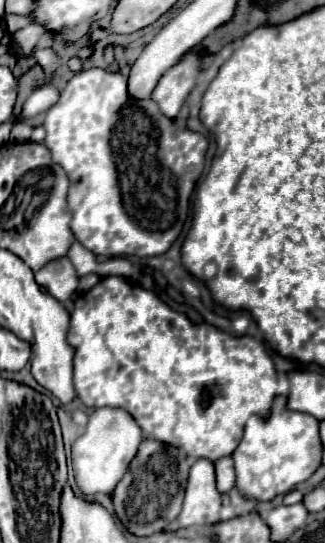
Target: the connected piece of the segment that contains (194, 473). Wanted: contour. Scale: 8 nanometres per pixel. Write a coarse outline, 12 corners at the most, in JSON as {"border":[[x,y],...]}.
{"border":[[215,465],[191,467],[177,523],[181,527],[219,521],[221,493]]}

